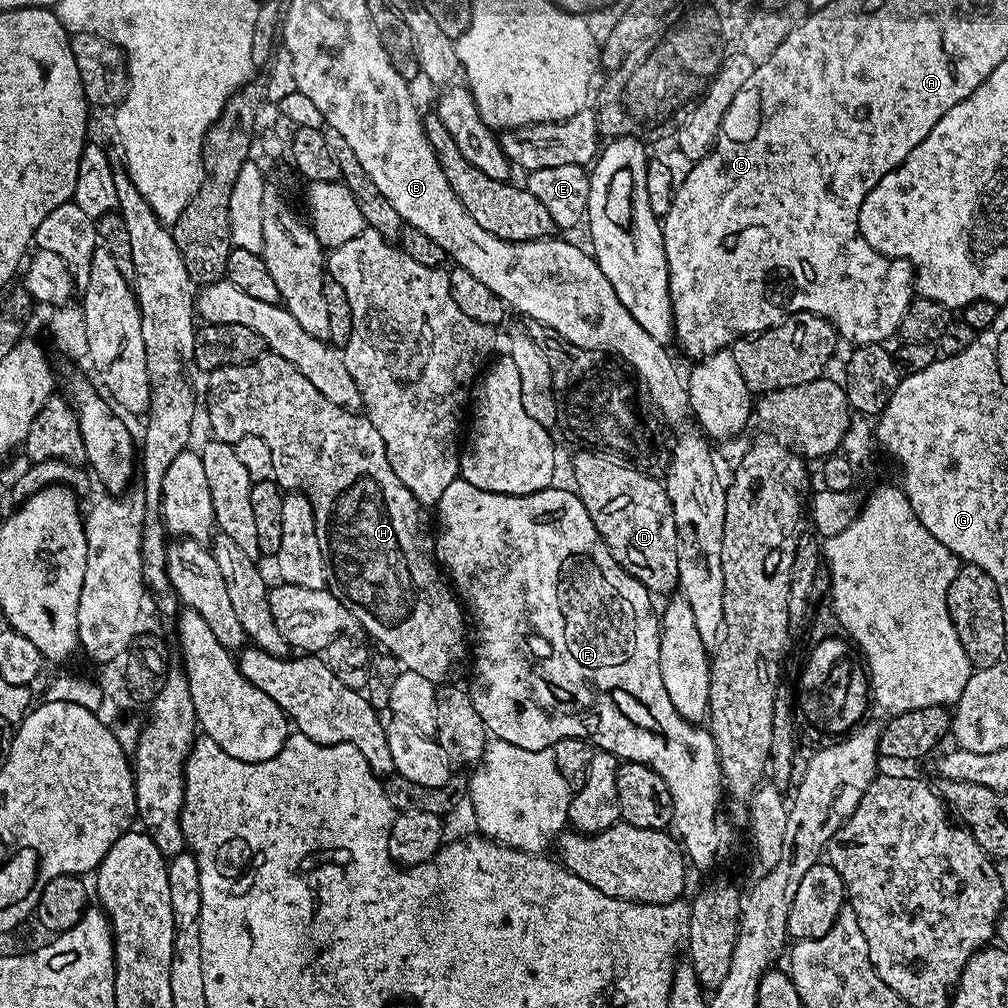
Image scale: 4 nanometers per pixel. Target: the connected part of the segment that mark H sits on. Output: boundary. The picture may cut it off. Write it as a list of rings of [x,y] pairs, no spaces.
[[[265,354],[248,361],[247,364],[222,366],[207,373],[206,380],[208,380],[208,424],[212,427],[211,435],[215,439],[230,445],[236,444],[238,438],[246,438],[247,436],[262,438],[262,442],[266,442],[266,446],[270,446],[272,474],[276,483],[280,485],[281,489],[303,492],[307,496],[310,506],[314,510],[318,542],[322,546],[322,554],[327,563],[328,571],[335,575],[337,572],[338,575],[345,576],[348,579],[349,586],[352,587],[348,592],[347,606],[348,613],[352,616],[353,621],[357,625],[359,623],[368,624],[369,633],[367,632],[367,635],[373,641],[376,639],[381,644],[379,647],[385,653],[396,656],[407,671],[422,674],[422,678],[426,678],[431,684],[437,686],[459,681],[461,679],[459,676],[463,674],[464,668],[466,672],[466,664],[463,664],[460,659],[467,652],[469,655],[470,652],[469,641],[468,644],[464,641],[465,609],[462,607],[457,593],[450,587],[449,581],[438,563],[434,532],[433,529],[428,529],[428,524],[424,521],[425,509],[416,501],[414,494],[410,494],[410,490],[406,486],[402,486],[402,478],[398,478],[398,474],[394,474],[394,470],[390,466],[390,458],[386,458],[386,446],[382,442],[382,434],[378,434],[378,430],[374,430],[374,426],[368,421],[367,415],[357,414],[350,408],[336,406],[334,402],[330,402],[330,398],[322,398],[322,394],[318,394],[317,388],[310,383],[310,378],[306,378],[306,374],[299,372],[294,365],[286,362],[286,358],[281,356]]]

